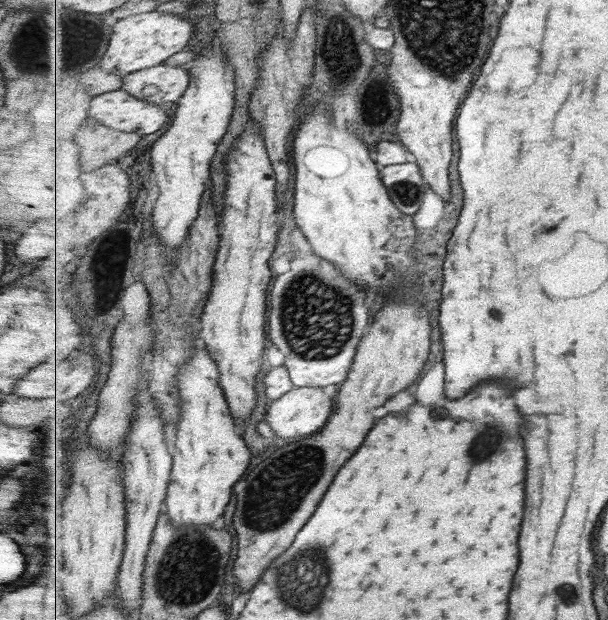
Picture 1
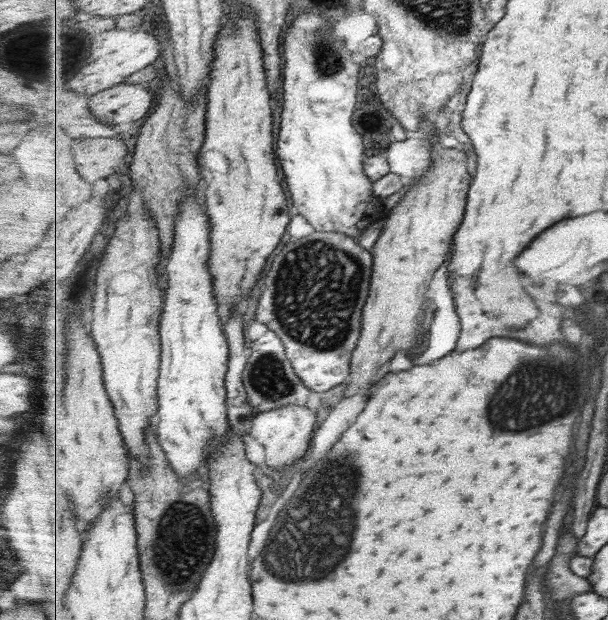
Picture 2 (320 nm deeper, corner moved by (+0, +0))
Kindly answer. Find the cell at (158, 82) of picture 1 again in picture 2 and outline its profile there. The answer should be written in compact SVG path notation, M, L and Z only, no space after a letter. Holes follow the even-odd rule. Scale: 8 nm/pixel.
M119 84L107 90L101 91L99 94L91 96L91 111L101 122L108 122L111 126L114 124L123 124L123 122L135 122L145 118L155 106L155 96L150 89L141 88L138 84Z

